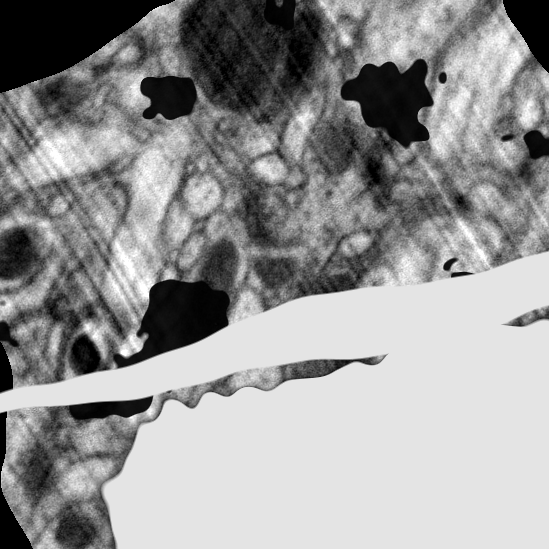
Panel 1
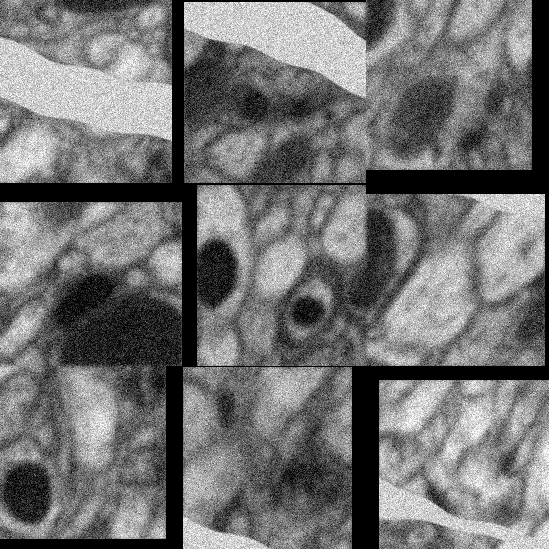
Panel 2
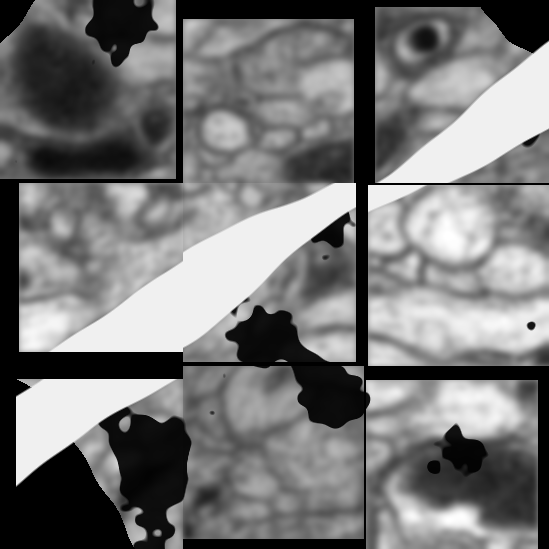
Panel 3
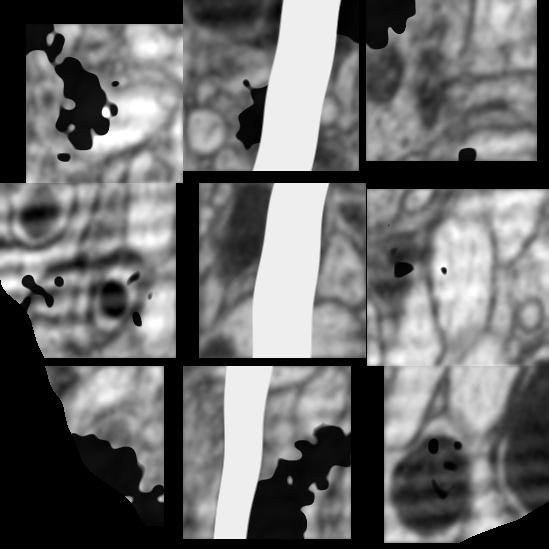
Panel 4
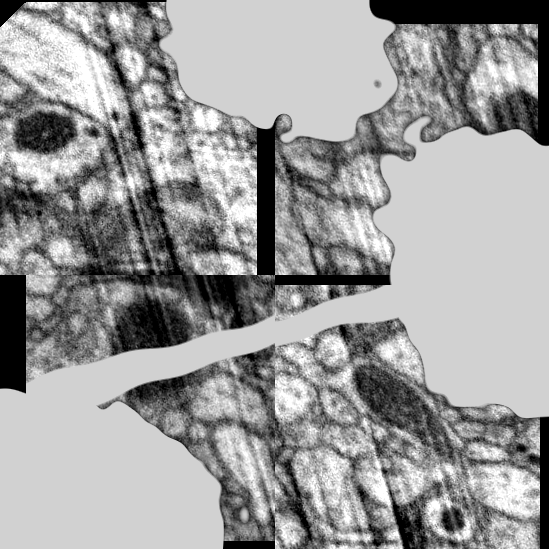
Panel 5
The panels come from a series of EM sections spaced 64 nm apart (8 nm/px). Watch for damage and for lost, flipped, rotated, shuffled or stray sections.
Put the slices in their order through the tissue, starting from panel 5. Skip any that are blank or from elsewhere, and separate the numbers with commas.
5, 3, 4, 1, 2

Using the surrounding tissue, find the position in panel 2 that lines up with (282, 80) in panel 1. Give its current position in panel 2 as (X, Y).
(70, 324)

